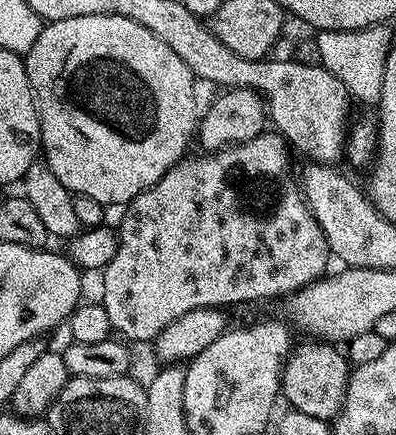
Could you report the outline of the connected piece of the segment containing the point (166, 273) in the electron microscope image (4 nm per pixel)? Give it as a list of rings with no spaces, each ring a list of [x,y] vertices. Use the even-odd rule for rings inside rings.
[[[265,132],[259,134],[254,140],[243,142],[241,146],[229,146],[227,150],[205,153],[200,156],[204,158],[198,160],[192,158],[193,156],[185,157],[177,162],[174,168],[170,168],[166,172],[166,176],[162,176],[152,187],[143,190],[137,198],[133,198],[131,202],[127,203],[126,209],[123,211],[123,213],[125,212],[124,219],[121,220],[120,226],[118,225],[120,247],[118,252],[114,252],[114,260],[110,260],[110,264],[105,266],[102,271],[102,277],[104,277],[102,305],[110,316],[113,331],[121,339],[127,340],[129,343],[148,342],[148,344],[152,344],[167,326],[174,324],[174,320],[186,316],[186,312],[209,308],[229,308],[228,306],[236,306],[239,302],[260,302],[263,298],[276,298],[279,294],[291,296],[302,287],[309,286],[311,282],[325,277],[327,270],[324,269],[327,268],[328,262],[330,263],[326,236],[316,223],[312,211],[308,209],[301,187],[297,183],[295,186],[291,176],[288,175],[287,149],[289,150],[289,147],[279,133]]]

